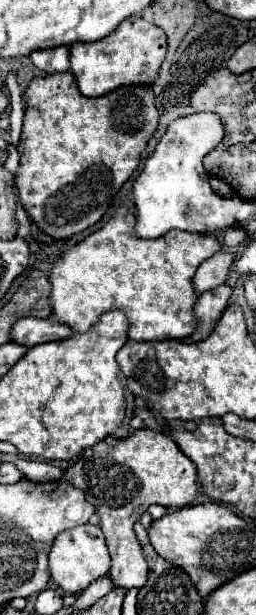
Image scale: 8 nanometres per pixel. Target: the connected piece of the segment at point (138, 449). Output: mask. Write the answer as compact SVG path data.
M136 430L132 436L118 440L114 436L104 438L96 446L84 450L84 454L64 472L64 482L82 488L88 502L96 504L96 514L100 516L100 528L106 536L112 570L110 580L116 588L142 588L146 584L148 568L140 548L140 542L132 530L134 522L148 510L150 504L160 504L166 508L188 506L196 492L196 466L188 456L180 452L176 442L156 430Z

